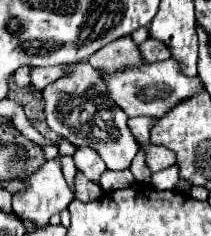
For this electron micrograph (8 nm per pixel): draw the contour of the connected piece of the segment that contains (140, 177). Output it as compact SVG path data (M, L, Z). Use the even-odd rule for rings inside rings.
M140 150L132 161L130 171L132 172L136 181L149 183L152 172L144 160L146 160L146 154L143 150Z

